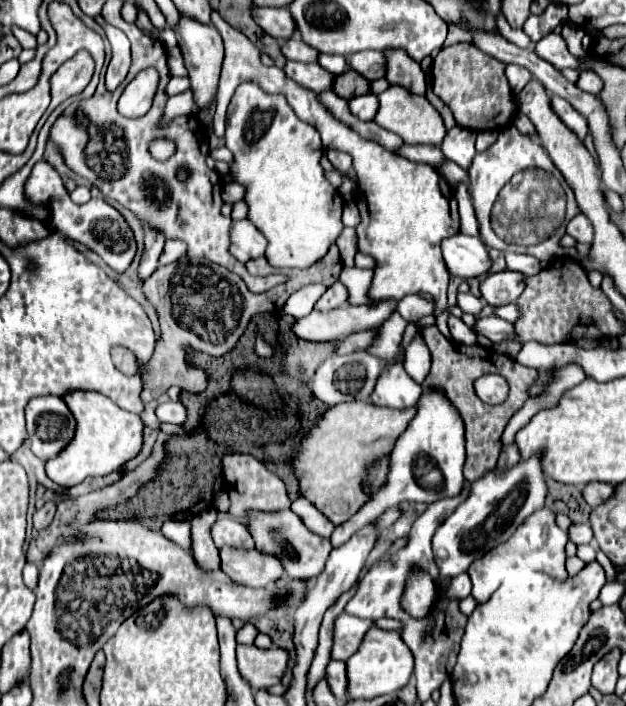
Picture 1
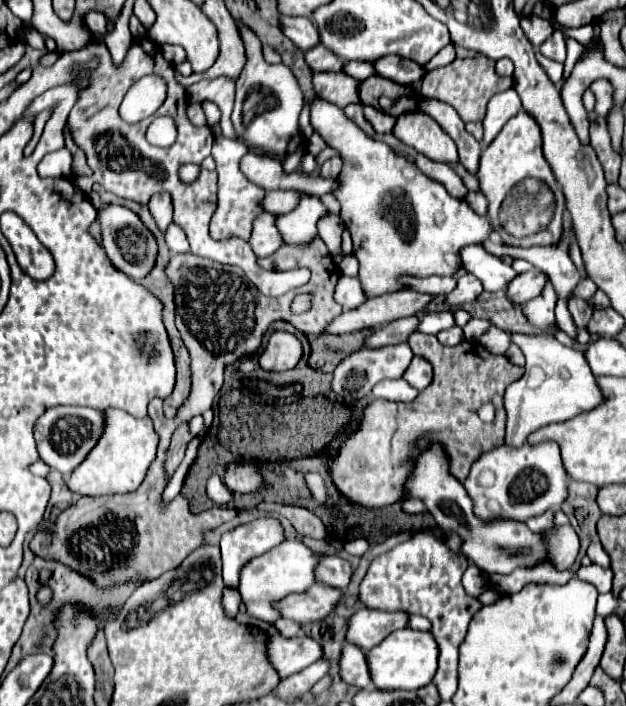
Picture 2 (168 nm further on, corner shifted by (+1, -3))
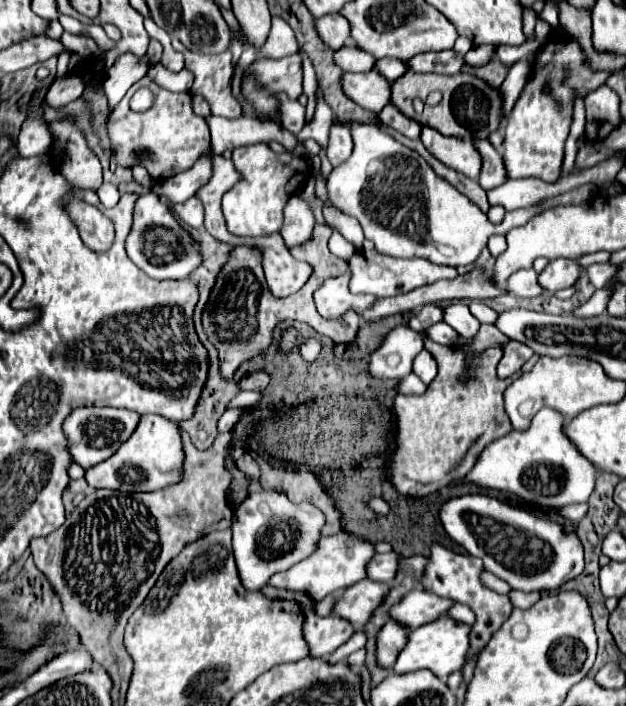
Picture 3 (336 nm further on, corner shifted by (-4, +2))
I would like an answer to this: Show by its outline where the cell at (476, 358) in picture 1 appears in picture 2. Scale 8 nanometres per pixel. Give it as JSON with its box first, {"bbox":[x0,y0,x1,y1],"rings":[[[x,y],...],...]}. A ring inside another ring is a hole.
{"bbox":[330,331,526,507],"rings":[[[416,331],[410,335],[408,345],[412,347],[414,355],[424,357],[426,361],[432,363],[432,367],[434,367],[432,385],[428,385],[424,391],[420,391],[418,397],[410,403],[394,403],[394,401],[384,401],[384,399],[372,401],[364,411],[360,429],[354,435],[350,435],[350,439],[340,447],[338,455],[334,457],[334,461],[330,465],[330,475],[336,483],[336,487],[352,503],[362,505],[362,507],[386,507],[386,505],[404,501],[406,499],[406,481],[414,469],[414,459],[422,451],[424,439],[428,441],[430,437],[436,437],[436,435],[438,435],[438,443],[442,443],[442,449],[448,457],[452,477],[456,477],[458,481],[464,481],[468,477],[468,469],[482,453],[504,443],[504,429],[506,429],[506,411],[504,411],[504,403],[502,403],[504,389],[510,383],[514,383],[516,379],[520,379],[526,371],[524,367],[512,365],[504,355],[490,353],[484,345],[480,345],[476,341],[462,341],[454,347],[444,347],[438,343],[438,339],[434,335]],[[488,401],[496,407],[496,417],[492,423],[484,423],[478,417],[478,409]]]}

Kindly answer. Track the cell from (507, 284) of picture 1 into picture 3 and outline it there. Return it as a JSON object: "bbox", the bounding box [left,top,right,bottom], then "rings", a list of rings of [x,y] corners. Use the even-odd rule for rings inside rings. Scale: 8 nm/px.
{"bbox":[537,258,581,294],"rings":[[[557,258],[545,266],[545,270],[537,276],[537,282],[543,290],[547,290],[549,294],[555,294],[561,288],[573,286],[579,274],[581,274],[581,266],[577,266],[575,260]]]}

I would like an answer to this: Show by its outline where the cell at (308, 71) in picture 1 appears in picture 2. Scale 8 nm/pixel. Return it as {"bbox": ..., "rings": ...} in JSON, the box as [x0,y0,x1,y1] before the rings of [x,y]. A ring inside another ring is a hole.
{"bbox":[314,73,360,109],"rings":[[[314,73],[314,91],[324,101],[330,101],[344,109],[348,103],[360,103],[360,81],[346,73]]]}

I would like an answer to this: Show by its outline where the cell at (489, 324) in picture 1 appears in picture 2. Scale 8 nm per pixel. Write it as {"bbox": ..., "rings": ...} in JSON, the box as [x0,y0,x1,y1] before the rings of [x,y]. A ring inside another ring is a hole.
{"bbox":[504,333,604,447],"rings":[[[536,333],[536,335],[512,335],[512,343],[516,343],[524,357],[526,357],[526,371],[534,365],[542,365],[546,373],[546,381],[530,389],[526,385],[526,377],[514,381],[504,395],[504,409],[506,409],[506,445],[520,447],[530,433],[538,431],[540,427],[546,427],[550,423],[568,421],[584,411],[590,411],[598,407],[604,399],[584,355],[580,349],[572,349],[566,345],[560,345],[554,337],[548,333]]]}

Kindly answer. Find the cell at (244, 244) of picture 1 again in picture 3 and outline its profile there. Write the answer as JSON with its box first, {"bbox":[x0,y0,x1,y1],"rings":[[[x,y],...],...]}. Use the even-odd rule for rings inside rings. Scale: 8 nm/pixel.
{"bbox":[279,196,315,248],"rings":[[[291,196],[289,202],[285,204],[283,226],[279,230],[285,246],[291,248],[291,246],[297,246],[297,244],[309,240],[309,234],[311,234],[313,226],[315,226],[315,218],[313,218],[313,212],[311,212],[309,204]]]}

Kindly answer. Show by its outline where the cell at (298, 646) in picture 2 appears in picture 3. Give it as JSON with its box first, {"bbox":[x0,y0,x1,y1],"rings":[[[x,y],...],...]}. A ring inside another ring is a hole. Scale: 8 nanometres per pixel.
{"bbox":[303,610,355,658],"rings":[[[305,610],[303,624],[303,640],[307,642],[311,658],[325,658],[335,648],[345,644],[355,628],[341,618],[317,618],[311,610]]]}

